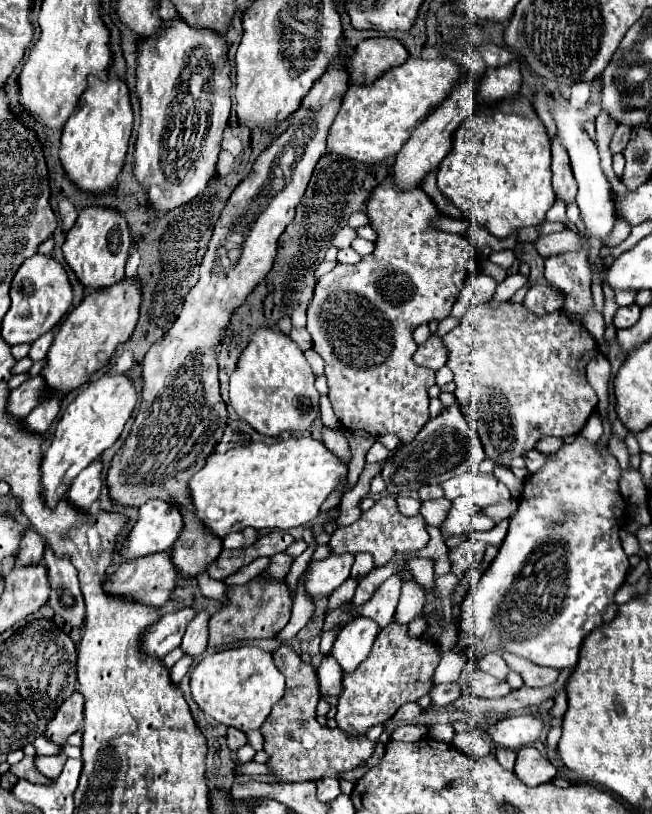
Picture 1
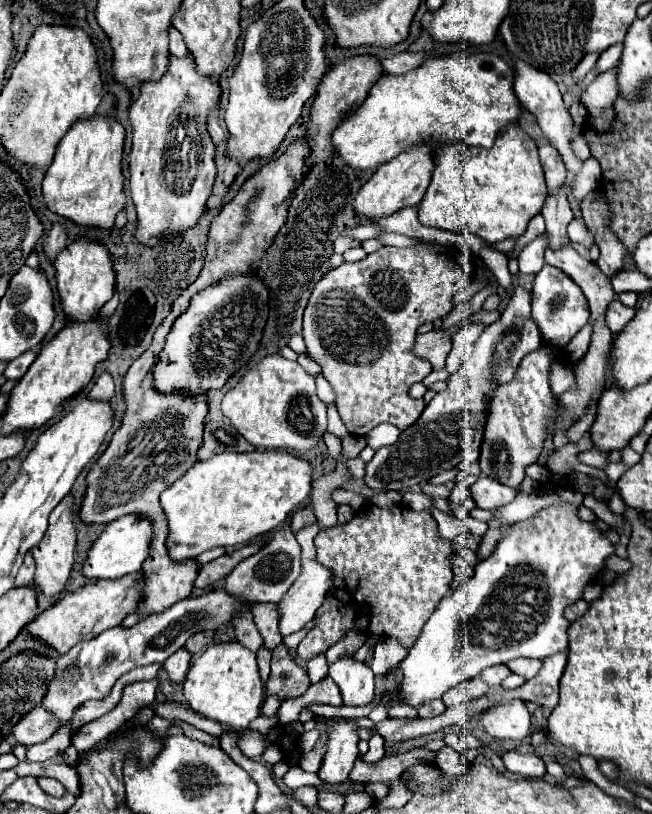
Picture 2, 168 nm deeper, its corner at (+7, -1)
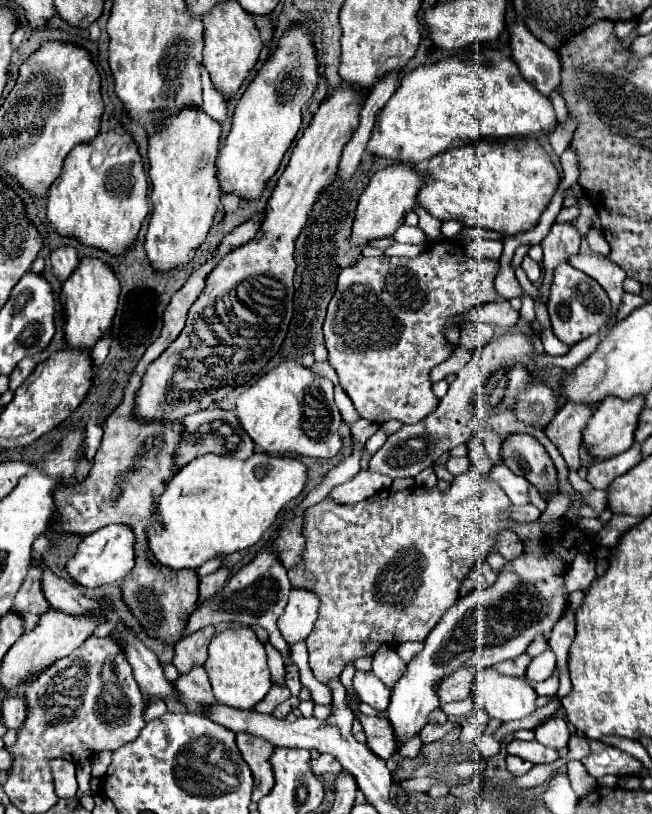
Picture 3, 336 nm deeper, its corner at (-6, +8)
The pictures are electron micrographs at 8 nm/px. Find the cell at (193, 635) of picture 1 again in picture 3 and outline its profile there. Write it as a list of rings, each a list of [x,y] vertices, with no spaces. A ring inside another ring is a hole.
[[[192,667],[192,671],[188,675],[180,675],[178,681],[174,683],[174,687],[184,697],[182,701],[188,705],[190,713],[194,713],[198,707],[204,707],[208,703],[216,703],[212,689],[210,689],[208,675],[202,667]]]

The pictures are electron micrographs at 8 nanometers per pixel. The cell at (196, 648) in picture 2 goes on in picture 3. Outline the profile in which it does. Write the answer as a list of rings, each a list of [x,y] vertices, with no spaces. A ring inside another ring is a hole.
[[[204,627],[188,637],[182,637],[176,643],[176,655],[174,655],[174,665],[178,669],[178,673],[188,673],[194,665],[204,665],[206,661],[206,651],[208,651],[208,643],[214,637],[214,627]]]

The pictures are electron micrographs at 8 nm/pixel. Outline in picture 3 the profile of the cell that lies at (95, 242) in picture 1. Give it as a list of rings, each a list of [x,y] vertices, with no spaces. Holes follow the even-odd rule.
[[[98,257],[80,259],[76,271],[68,277],[68,281],[62,287],[66,311],[66,325],[64,325],[66,343],[76,349],[92,347],[110,329],[112,317],[118,307],[118,297],[120,297],[120,281],[114,269]]]

